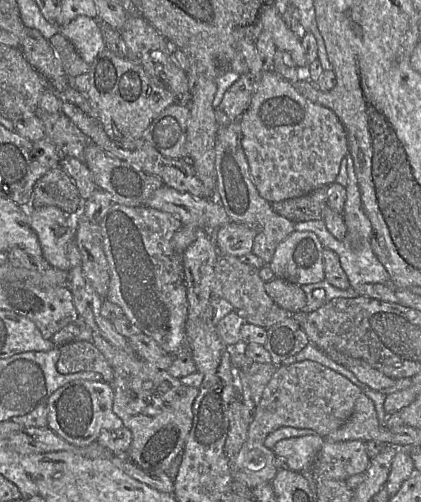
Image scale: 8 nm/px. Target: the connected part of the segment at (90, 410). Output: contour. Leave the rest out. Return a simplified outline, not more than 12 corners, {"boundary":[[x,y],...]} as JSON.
{"boundary":[[73,380],[47,400],[48,425],[75,446],[123,427],[104,381]]}

